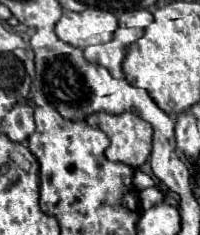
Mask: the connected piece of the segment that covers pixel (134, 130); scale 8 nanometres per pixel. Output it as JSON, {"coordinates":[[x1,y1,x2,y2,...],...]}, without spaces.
{"coordinates":[[92,113,86,123,102,129,110,137,110,147,106,151,110,161,120,161,138,169,152,153,152,125,134,113]]}

